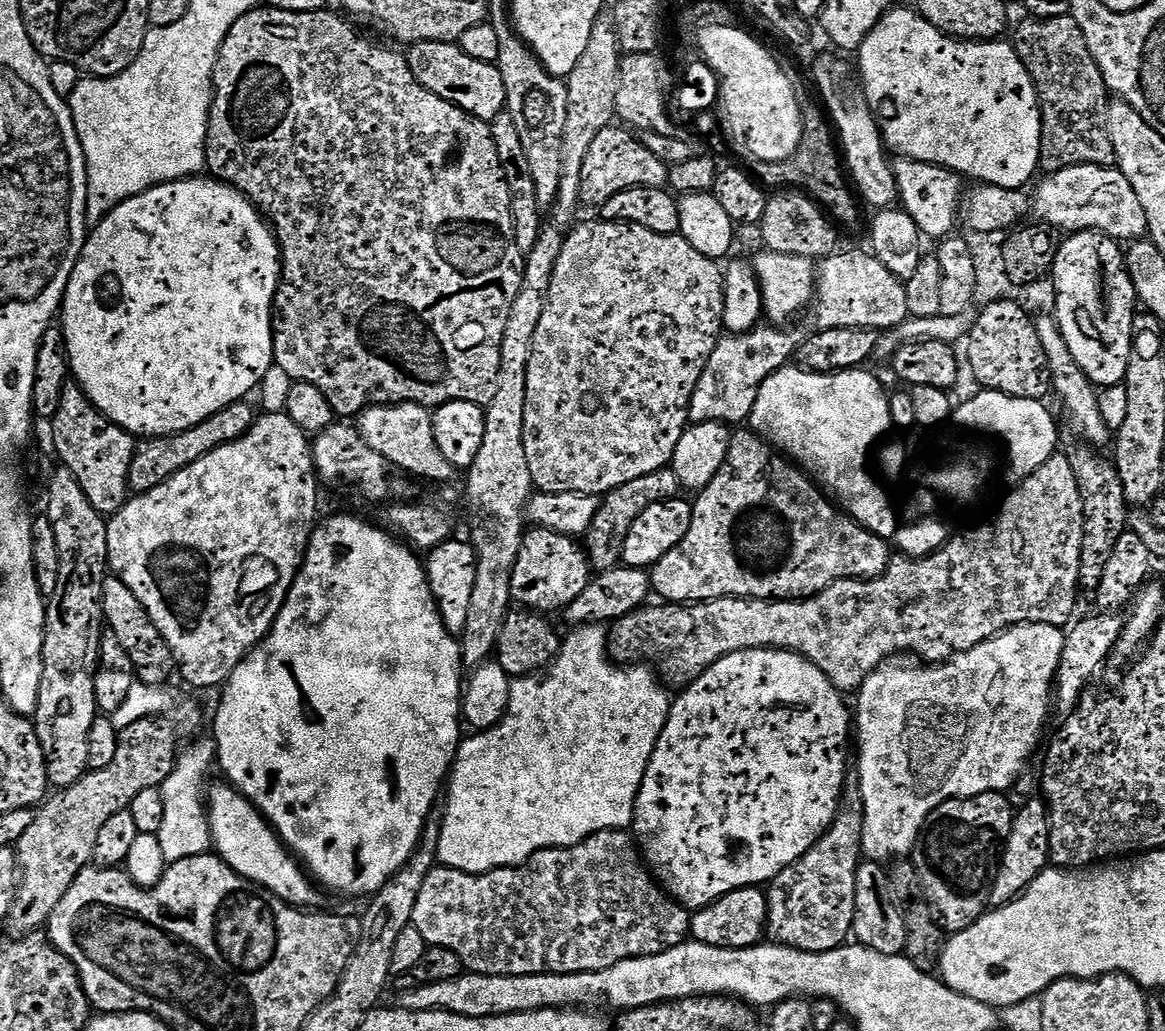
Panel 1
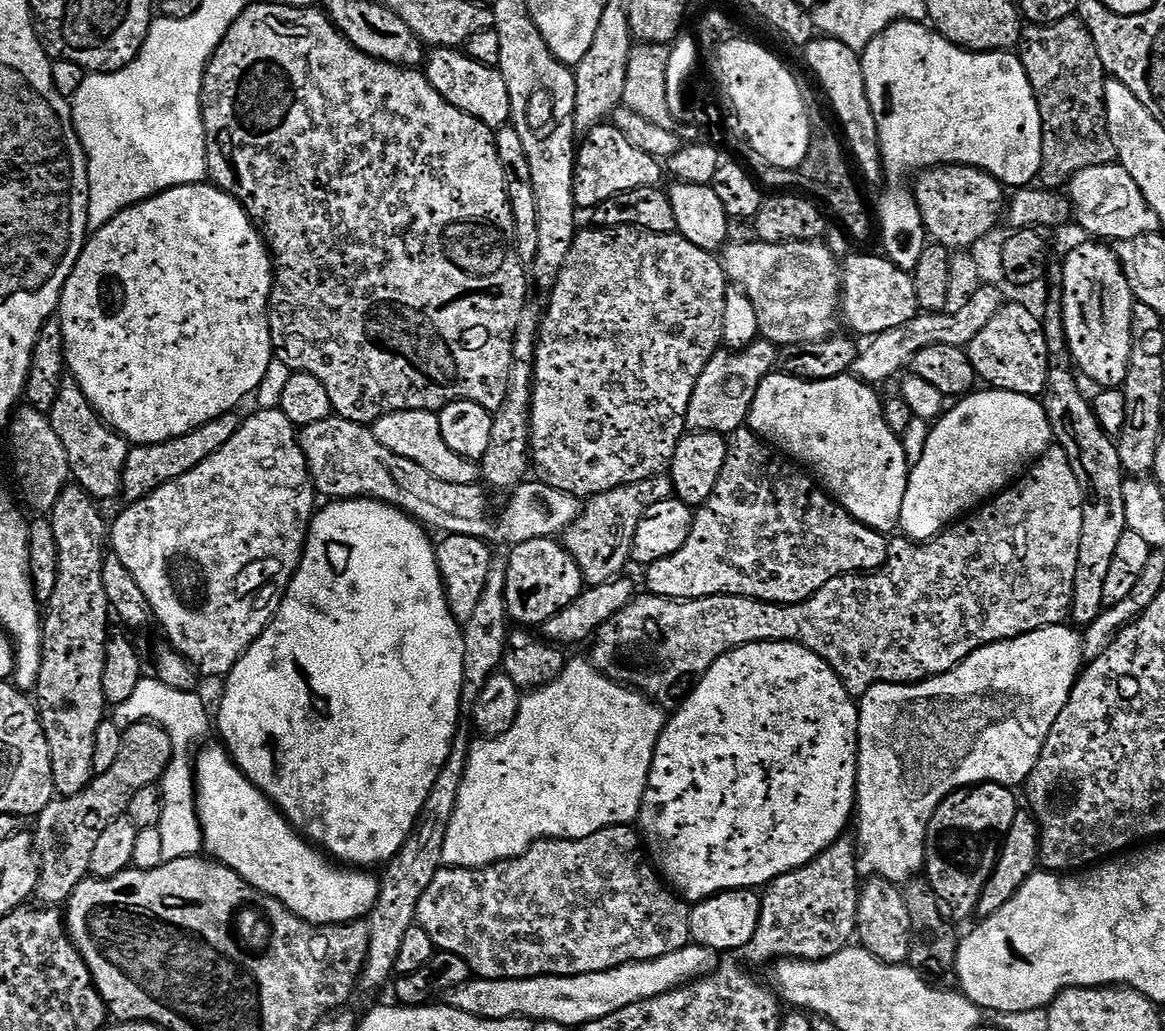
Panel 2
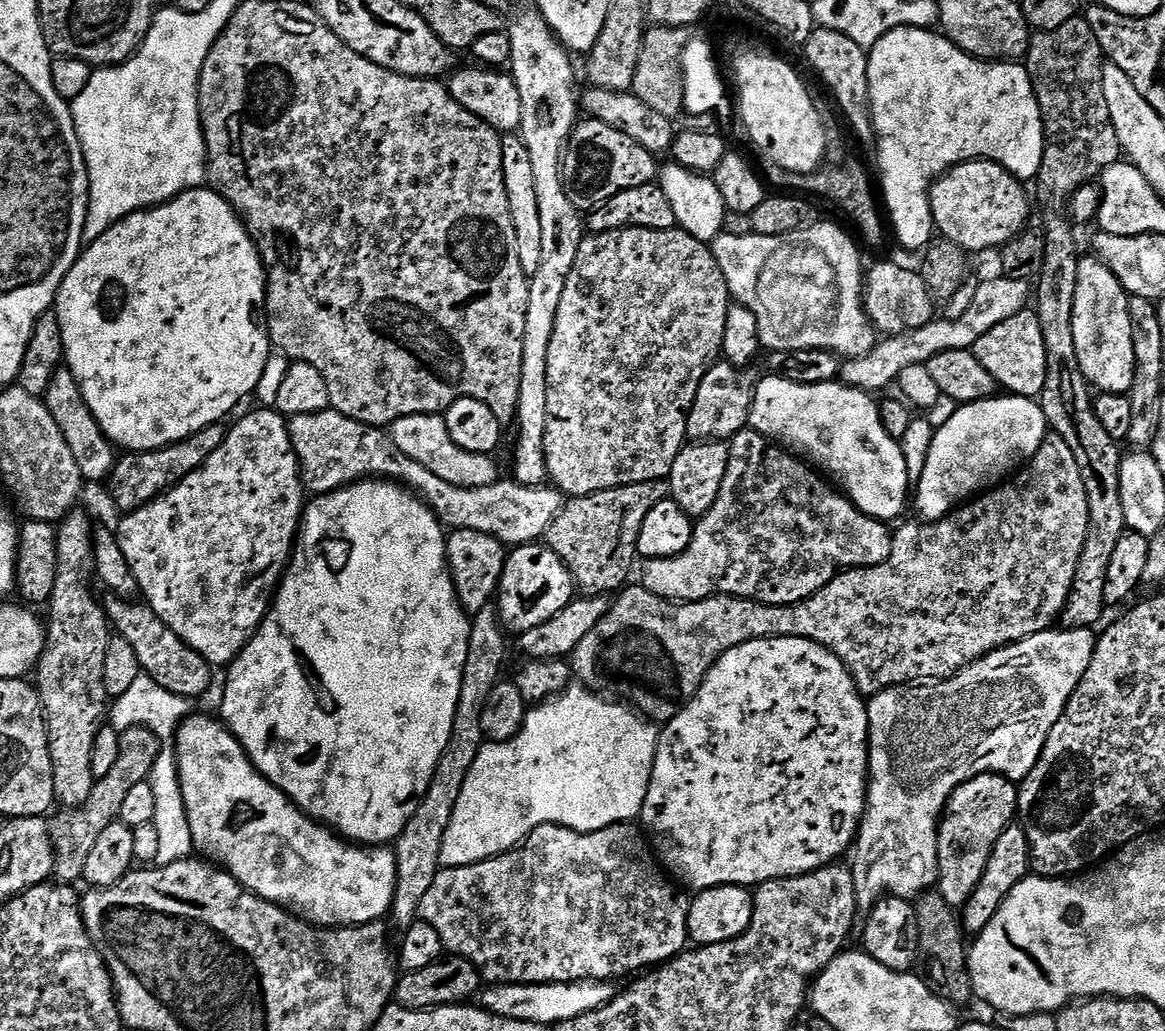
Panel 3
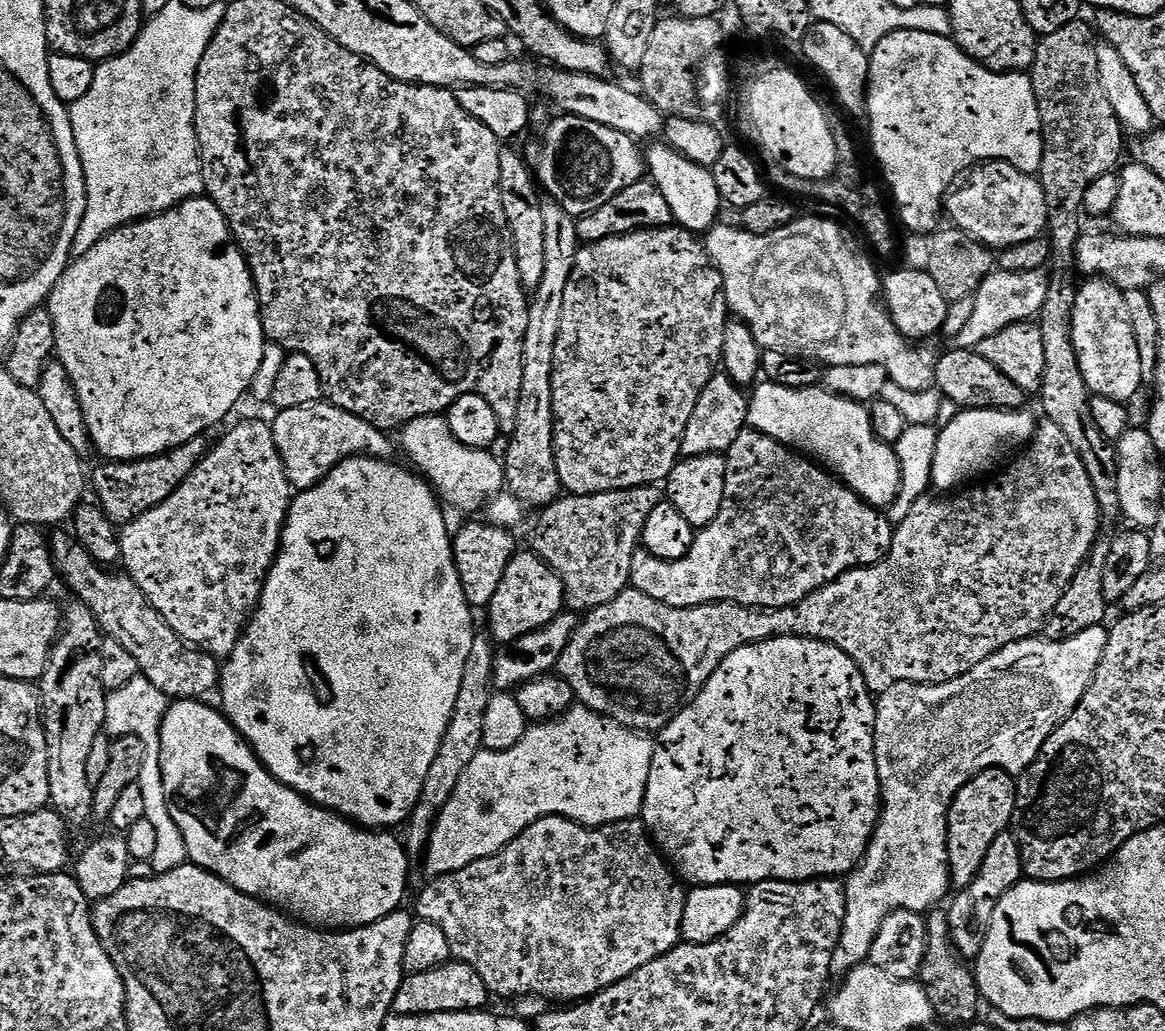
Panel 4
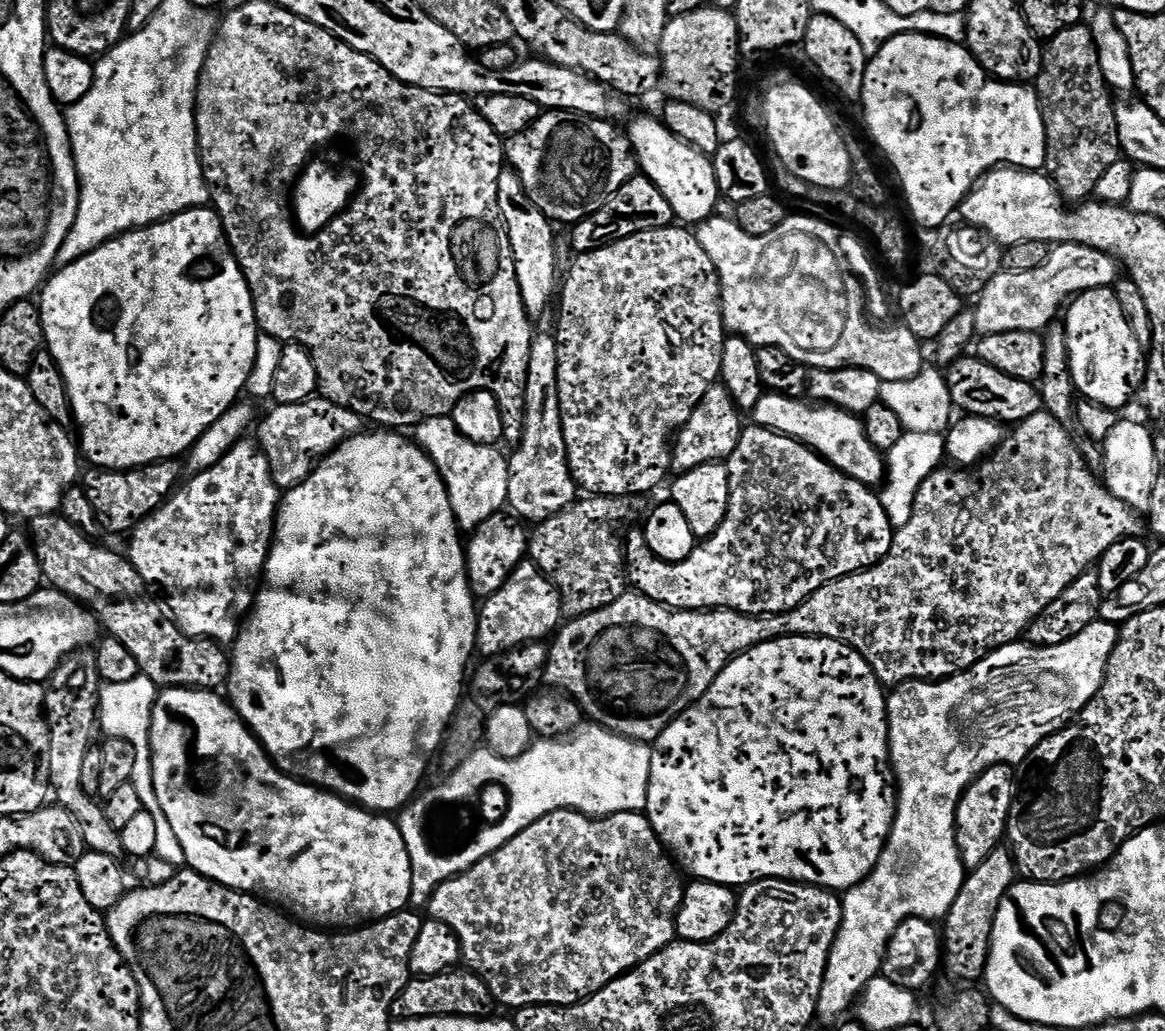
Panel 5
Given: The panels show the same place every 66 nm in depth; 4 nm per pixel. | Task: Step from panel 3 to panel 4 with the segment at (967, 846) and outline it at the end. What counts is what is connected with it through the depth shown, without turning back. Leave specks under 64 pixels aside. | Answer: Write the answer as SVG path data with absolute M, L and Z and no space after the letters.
M987 768L958 790L948 811L948 866L952 869L953 889L974 882L994 838L1009 831L1015 809L1016 780L1013 773L1001 768Z

